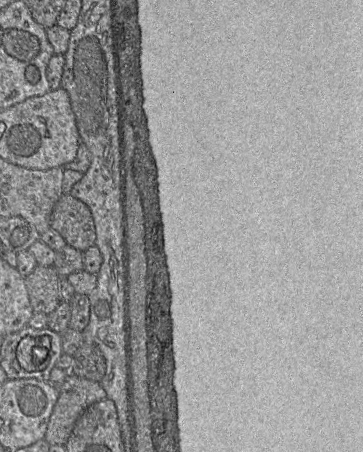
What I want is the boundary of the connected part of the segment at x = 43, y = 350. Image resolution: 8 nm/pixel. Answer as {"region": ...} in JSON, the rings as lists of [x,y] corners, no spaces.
{"region":[[[48,336],[25,337],[16,350],[20,366],[29,372],[43,371],[50,360],[51,339]]]}

